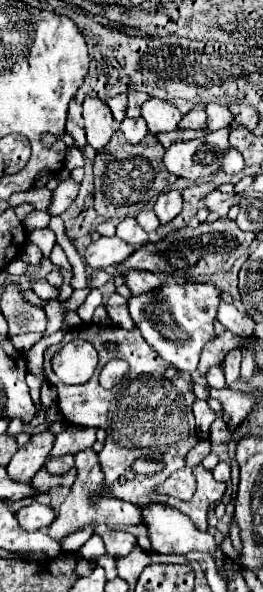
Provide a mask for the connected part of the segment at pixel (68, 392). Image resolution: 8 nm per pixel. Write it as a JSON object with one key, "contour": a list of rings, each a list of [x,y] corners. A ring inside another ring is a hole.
{"contour":[[[98,324],[72,328],[72,330],[66,332],[64,340],[58,346],[48,346],[44,350],[44,374],[46,374],[46,380],[52,386],[56,386],[56,390],[58,390],[58,408],[60,408],[66,422],[74,424],[74,414],[76,414],[76,424],[78,426],[104,428],[106,434],[108,434],[106,442],[104,442],[104,448],[100,452],[100,464],[102,464],[102,472],[104,472],[106,490],[96,492],[96,496],[108,494],[108,496],[114,496],[114,498],[124,498],[124,500],[128,500],[136,506],[168,500],[182,514],[186,514],[198,530],[206,532],[206,528],[208,528],[208,522],[206,522],[208,508],[216,500],[220,500],[224,496],[224,490],[226,490],[226,484],[216,482],[212,472],[204,470],[202,466],[194,466],[192,472],[196,476],[198,488],[196,488],[194,498],[190,502],[180,502],[176,498],[168,498],[168,496],[152,492],[152,488],[162,484],[172,472],[186,466],[188,450],[192,446],[196,446],[198,440],[200,440],[196,436],[198,432],[196,432],[194,414],[192,414],[192,404],[194,404],[196,396],[192,392],[190,374],[184,374],[184,372],[176,370],[174,366],[168,366],[168,362],[164,362],[146,344],[146,340],[142,338],[138,328],[124,330],[124,328],[118,328],[118,326],[98,326]],[[72,334],[80,334],[80,338],[92,342],[96,346],[98,354],[100,354],[100,362],[108,362],[110,356],[128,360],[130,362],[130,374],[112,390],[104,390],[98,384],[98,370],[82,386],[62,384],[60,378],[56,378],[56,374],[52,370],[50,360],[56,352],[56,348],[62,348],[62,344],[66,344],[66,340],[72,340]],[[110,342],[114,342],[118,346],[116,352],[106,350],[106,344],[110,344]],[[138,456],[156,456],[156,460],[162,460],[166,464],[166,468],[160,474],[154,474],[154,476],[134,474],[130,466]]]}

